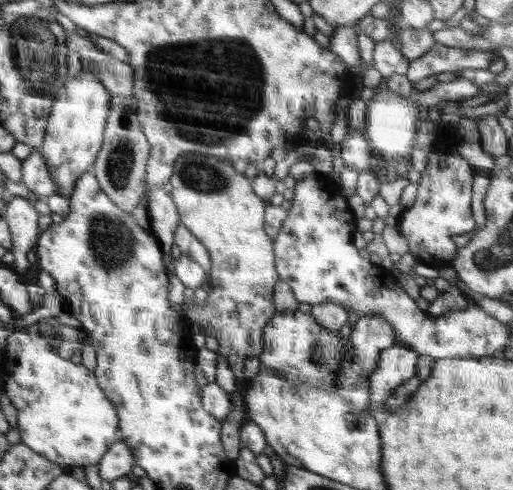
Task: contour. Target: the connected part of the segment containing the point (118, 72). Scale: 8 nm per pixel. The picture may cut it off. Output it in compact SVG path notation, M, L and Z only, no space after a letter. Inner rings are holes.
M66 32L68 51L81 55L81 72L95 74L112 97L131 98L134 95L134 71L129 62L123 62L104 53L89 38Z

